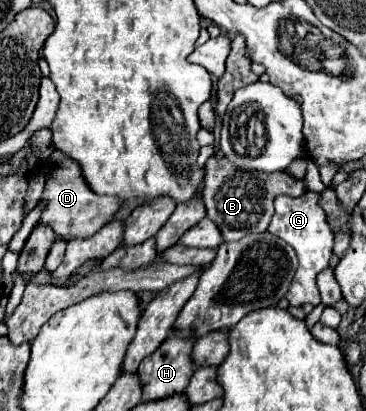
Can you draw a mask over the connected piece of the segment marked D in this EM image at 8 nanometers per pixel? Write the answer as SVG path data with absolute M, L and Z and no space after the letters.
M64 158L46 176L46 186L44 186L40 200L44 202L44 210L40 214L38 224L50 226L54 230L54 234L66 242L70 242L74 238L90 238L118 210L118 200L114 196L100 196L88 188L88 184L82 180L82 170L80 170L78 162L72 162L70 158Z

